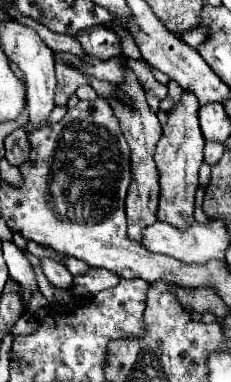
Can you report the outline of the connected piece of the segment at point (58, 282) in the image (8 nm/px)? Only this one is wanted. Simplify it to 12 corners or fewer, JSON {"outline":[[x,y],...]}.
{"outline":[[40,259],[54,287],[72,287],[72,273],[54,259]]}

